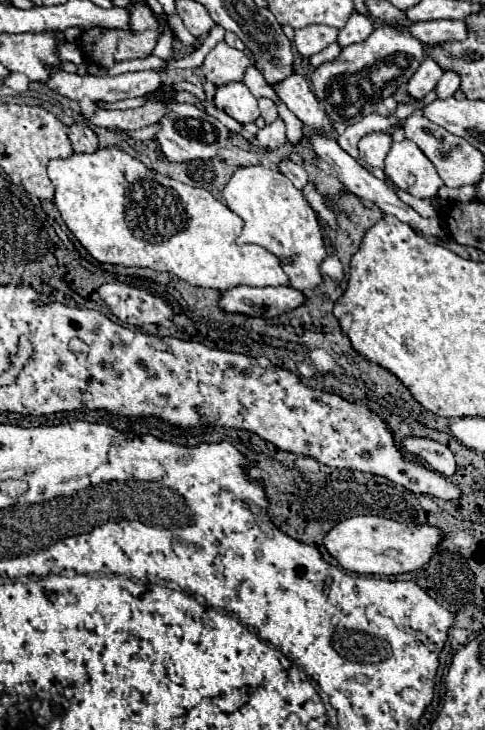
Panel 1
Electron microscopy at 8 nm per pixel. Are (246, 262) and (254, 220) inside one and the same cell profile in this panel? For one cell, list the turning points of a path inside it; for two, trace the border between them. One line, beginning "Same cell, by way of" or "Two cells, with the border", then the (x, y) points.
Two cells, with the border (229, 209), (239, 215), (244, 221), (243, 230), (236, 240), (238, 244), (257, 244), (258, 246), (265, 247), (273, 255), (276, 255)

